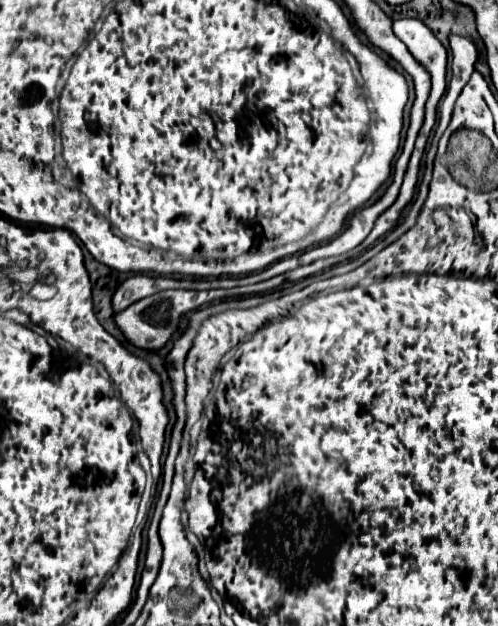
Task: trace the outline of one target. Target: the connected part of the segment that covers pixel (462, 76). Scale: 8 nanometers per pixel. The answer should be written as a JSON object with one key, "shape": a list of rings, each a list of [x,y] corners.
{"shape":[[[451,34],[449,46],[451,46],[451,80],[447,84],[447,92],[445,92],[443,102],[441,102],[441,118],[439,118],[439,126],[437,126],[437,136],[433,140],[439,140],[441,132],[449,124],[453,104],[455,104],[459,92],[463,90],[463,86],[467,84],[471,72],[475,70],[473,64],[477,60],[477,50],[475,50],[473,42],[467,38]]]}

